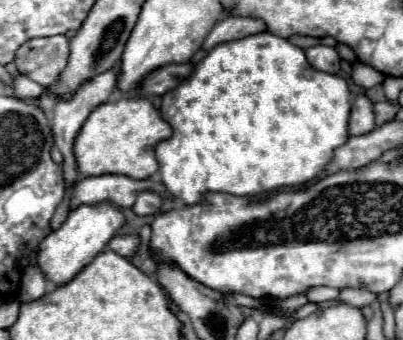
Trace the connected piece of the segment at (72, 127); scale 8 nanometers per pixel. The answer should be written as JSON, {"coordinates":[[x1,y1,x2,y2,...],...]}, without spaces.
{"coordinates":[[111,68,109,72,101,72,97,76,93,76,93,80,87,80,85,84,81,84,81,88,77,88,77,92,73,92,73,98,57,98,55,110,53,110,53,120,51,120,51,128,53,128,53,136,55,136,55,144,63,154,63,172,65,172,65,186,67,186,67,196,63,200,63,204,59,204,59,208,55,210,55,216,51,218,51,230,57,230,65,218,67,218,67,206,69,206,69,194,71,194,71,186,77,180,77,170,75,170,75,156,73,156,73,140,79,132,79,128,83,126,83,122,87,120,87,116,103,102,109,100,111,92,117,88,117,78,119,78,119,68]]}

